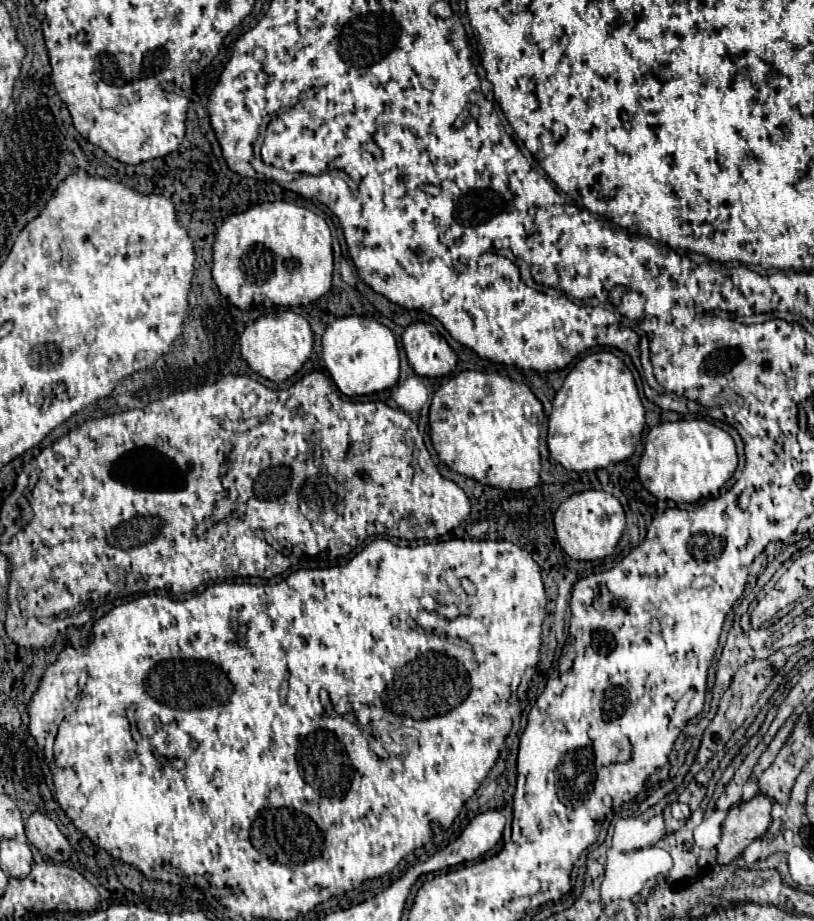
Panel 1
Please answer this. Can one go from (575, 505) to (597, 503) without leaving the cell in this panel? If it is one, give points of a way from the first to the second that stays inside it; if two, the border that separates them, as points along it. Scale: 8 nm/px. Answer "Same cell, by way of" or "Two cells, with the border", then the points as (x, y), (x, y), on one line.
Same cell, by way of (585, 496)

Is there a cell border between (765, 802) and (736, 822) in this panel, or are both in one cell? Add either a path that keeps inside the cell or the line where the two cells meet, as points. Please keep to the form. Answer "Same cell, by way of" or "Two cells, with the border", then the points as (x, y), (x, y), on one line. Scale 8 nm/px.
Same cell, by way of (752, 821)

